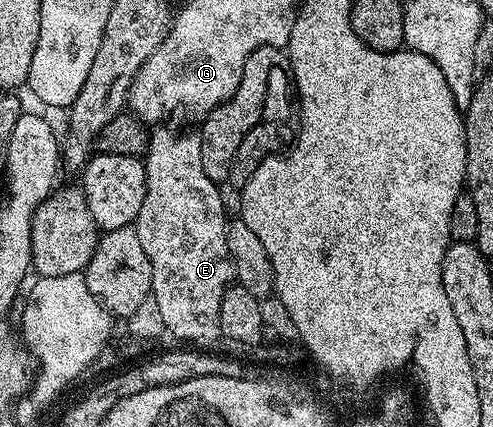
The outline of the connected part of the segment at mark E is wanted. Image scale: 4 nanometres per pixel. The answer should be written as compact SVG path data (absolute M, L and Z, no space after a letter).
M160 124L151 131L148 140L148 153L143 159L144 171L146 172L146 200L142 200L142 208L138 212L135 220L138 238L142 240L142 248L146 248L146 254L150 256L152 264L152 292L151 297L158 300L158 308L162 311L165 331L169 335L173 334L176 338L181 338L184 344L208 344L216 337L221 337L222 327L220 324L220 313L222 312L222 300L224 293L234 282L234 267L232 264L232 255L228 253L228 228L229 219L224 219L224 198L220 195L221 187L206 176L202 168L202 140L199 133L193 130L171 130L171 125Z

